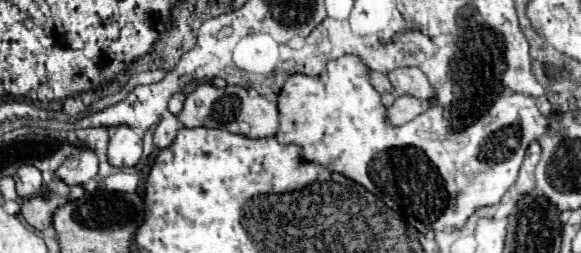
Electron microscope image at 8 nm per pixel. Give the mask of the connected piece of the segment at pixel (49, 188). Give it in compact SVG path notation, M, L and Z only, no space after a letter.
M53 178L51 182L45 182L41 186L41 192L29 200L21 202L21 216L37 230L45 230L51 226L53 212L77 198L81 198L85 190L81 186L69 186L61 182L59 178Z

